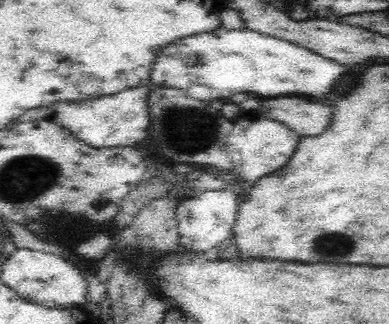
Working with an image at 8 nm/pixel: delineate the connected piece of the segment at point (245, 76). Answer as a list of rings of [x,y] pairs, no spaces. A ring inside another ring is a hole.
[[[213,30],[205,34],[191,34],[179,38],[163,48],[151,68],[151,82],[167,88],[181,88],[191,98],[219,100],[231,98],[239,92],[255,92],[259,96],[281,94],[309,94],[325,96],[347,68],[327,62],[301,46],[291,42],[257,34],[251,30]],[[177,52],[177,56],[171,56]]]

